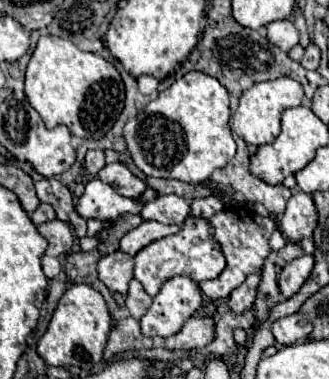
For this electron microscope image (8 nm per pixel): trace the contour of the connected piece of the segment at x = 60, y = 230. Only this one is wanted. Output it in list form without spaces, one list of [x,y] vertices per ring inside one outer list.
[[[51,220],[51,222],[43,222],[37,228],[49,242],[49,246],[45,250],[47,256],[61,256],[61,254],[69,252],[69,248],[73,246],[73,232],[71,232],[69,224],[63,224],[61,220]]]

